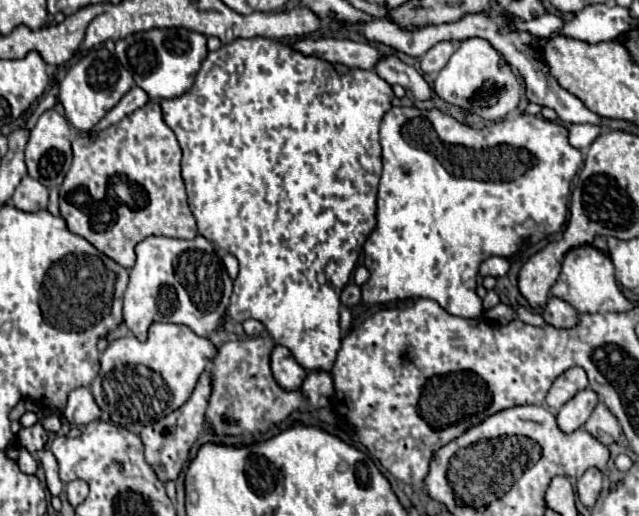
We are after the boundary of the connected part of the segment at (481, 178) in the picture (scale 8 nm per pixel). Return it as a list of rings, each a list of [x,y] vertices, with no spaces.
[[[392,108],[380,124],[380,144],[382,144],[382,178],[378,188],[378,212],[376,212],[376,228],[370,234],[370,238],[364,244],[364,266],[370,270],[370,280],[362,286],[362,302],[364,304],[382,304],[390,300],[408,300],[408,298],[430,298],[436,300],[446,312],[460,316],[460,318],[480,318],[482,316],[482,300],[478,300],[476,294],[476,282],[478,282],[478,266],[490,258],[500,256],[508,258],[512,262],[522,258],[524,248],[540,242],[546,236],[552,236],[556,232],[562,232],[568,222],[568,200],[570,200],[570,182],[576,176],[578,168],[582,166],[584,158],[580,150],[574,150],[568,142],[568,128],[564,128],[558,122],[544,120],[542,116],[532,114],[518,114],[512,120],[500,120],[492,122],[490,126],[484,126],[480,130],[474,130],[466,124],[460,124],[448,114],[442,114],[440,110],[420,110],[420,108]]]

